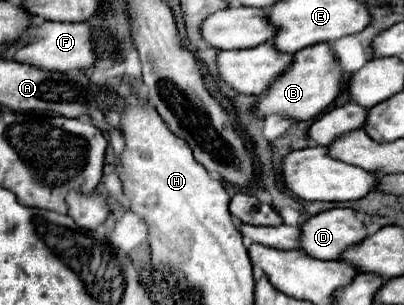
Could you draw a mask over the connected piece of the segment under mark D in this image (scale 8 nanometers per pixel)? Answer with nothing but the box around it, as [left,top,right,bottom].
[301,208,365,260]

